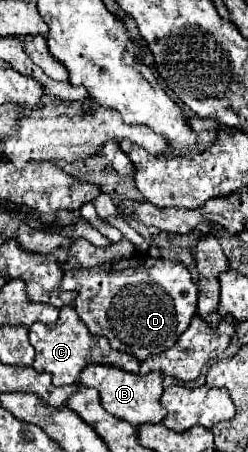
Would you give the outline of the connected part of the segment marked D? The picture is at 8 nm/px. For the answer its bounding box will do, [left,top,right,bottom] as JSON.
[62,253,198,361]

